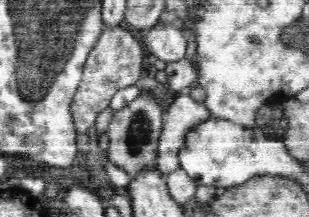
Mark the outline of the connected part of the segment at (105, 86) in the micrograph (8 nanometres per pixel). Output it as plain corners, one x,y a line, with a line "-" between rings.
104,23
95,47
89,51
82,69
82,77
71,97
70,110
75,133
85,134
96,123
98,113
109,106
119,87
148,81
143,68
143,47
137,38
120,25

